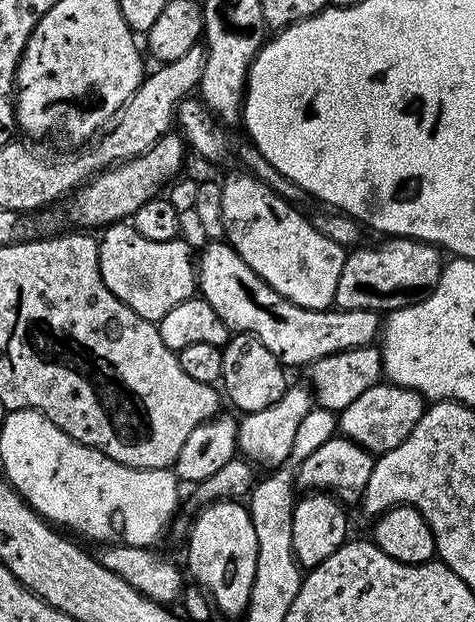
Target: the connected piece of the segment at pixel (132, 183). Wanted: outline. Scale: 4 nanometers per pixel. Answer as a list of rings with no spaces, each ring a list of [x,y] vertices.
[[[169,132],[158,139],[148,151],[91,177],[71,195],[72,200],[66,210],[69,220],[74,223],[71,225],[103,228],[133,217],[144,202],[159,193],[162,183],[165,185],[178,174],[176,172],[182,166],[184,152],[186,153],[186,143],[182,136]]]

